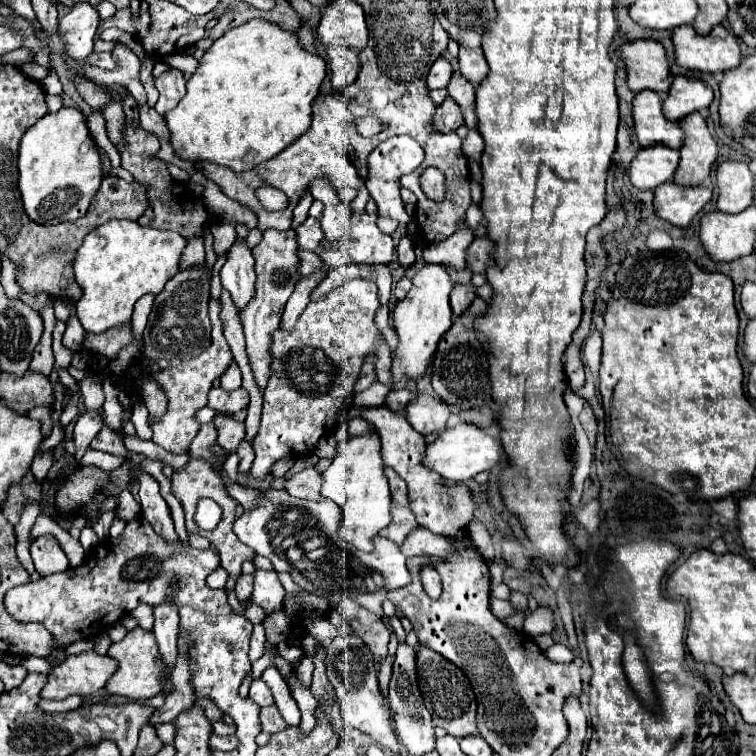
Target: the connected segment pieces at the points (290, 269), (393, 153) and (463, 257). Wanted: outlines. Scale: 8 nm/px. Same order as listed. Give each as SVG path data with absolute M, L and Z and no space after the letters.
M267 229L263 233L263 239L259 241L257 247L253 247L253 257L255 257L255 273L257 273L257 283L255 283L255 297L251 299L251 305L243 309L243 329L245 329L245 341L247 341L247 357L249 365L255 377L257 387L263 391L267 387L267 377L271 373L271 337L275 329L279 329L283 307L291 293L295 291L295 285L303 279L303 275L297 271L299 267L299 249L295 241L295 231L277 231L277 229Z
M397 135L397 137L389 137L387 141L379 143L373 153L369 155L369 175L365 179L367 191L369 195L375 199L377 207L379 207L379 217L389 217L395 219L397 223L408 224L412 219L405 211L405 204L399 195L399 175L411 173L415 167L419 167L423 161L423 149L419 143L412 137L407 135Z
M465 225L455 235L439 241L437 245L426 247L423 258L426 263L445 263L453 269L465 269L467 265L467 245L473 241L471 229Z

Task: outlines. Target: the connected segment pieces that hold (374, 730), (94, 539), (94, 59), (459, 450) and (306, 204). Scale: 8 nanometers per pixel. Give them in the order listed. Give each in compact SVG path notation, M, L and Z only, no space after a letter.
M335 635L335 639L325 647L327 653L327 677L331 685L337 691L337 697L341 701L341 707L345 711L345 723L353 729L359 729L361 733L369 735L377 743L385 745L391 751L399 751L397 737L393 733L393 727L389 725L389 713L385 711L381 703L381 693L377 687L377 675L375 675L375 663L373 653L365 645L365 641L357 635Z
M85 527L81 531L79 541L87 552L90 552L100 542L92 527Z
M93 53L89 57L89 61L101 69L115 69L117 67L117 61L113 59L111 53Z
M459 423L439 433L437 441L425 449L425 463L449 481L467 481L481 471L491 471L503 457L503 445L499 439L487 435L481 427L471 423Z
M305 191L305 195L299 199L299 203L297 203L297 207L295 207L295 223L293 223L293 229L307 219L307 211L309 211L311 203L313 203L313 197L311 197L309 191Z

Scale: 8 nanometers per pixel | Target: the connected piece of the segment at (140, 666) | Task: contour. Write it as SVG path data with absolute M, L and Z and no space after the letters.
M141 627L131 629L123 641L111 645L109 655L119 661L119 671L105 687L109 693L125 695L131 699L151 699L159 695L159 685L163 685L163 673L167 673L167 669L163 669L163 661L159 661L159 645L155 645L155 635L151 631Z

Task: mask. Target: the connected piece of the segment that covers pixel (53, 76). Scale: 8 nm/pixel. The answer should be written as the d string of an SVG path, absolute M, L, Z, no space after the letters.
M50 68L49 75L41 80L41 84L45 92L48 94L61 95L61 93L63 92L62 84L56 71L53 68Z

